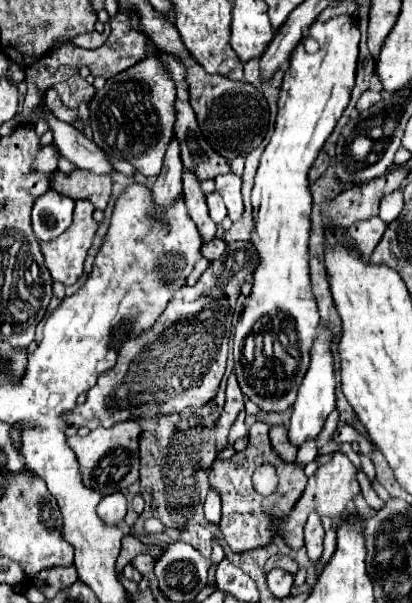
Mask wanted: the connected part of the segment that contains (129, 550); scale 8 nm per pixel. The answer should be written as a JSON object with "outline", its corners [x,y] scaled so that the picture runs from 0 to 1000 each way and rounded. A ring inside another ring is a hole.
{"outline":[[[318,886],[299,889],[299,896],[294,896],[294,919],[289,919],[284,935],[279,935],[284,955],[294,952],[294,945],[303,942],[303,935],[313,935],[318,925],[323,925],[328,919],[342,919],[342,915],[362,915],[362,919],[371,919],[371,922],[386,922],[386,919],[391,919],[391,912],[386,912],[381,905],[357,905],[357,902],[347,902],[347,899],[337,899],[337,896],[333,896],[328,889],[318,889]]]}

